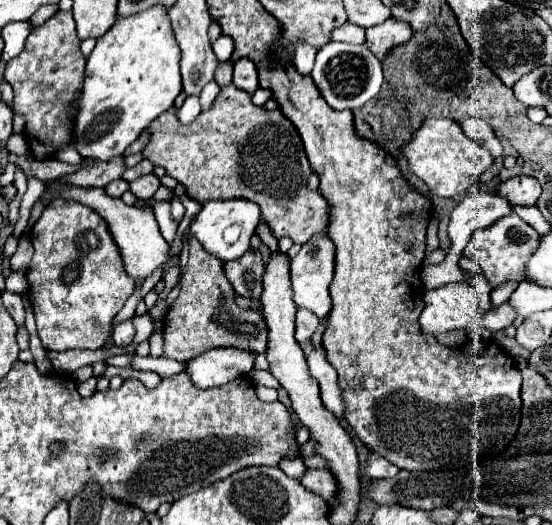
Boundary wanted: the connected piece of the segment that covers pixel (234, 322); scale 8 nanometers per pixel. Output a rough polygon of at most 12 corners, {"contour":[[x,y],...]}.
{"contour":[[189,239],[165,357],[215,347],[265,353],[259,311],[235,305],[223,263]]}

